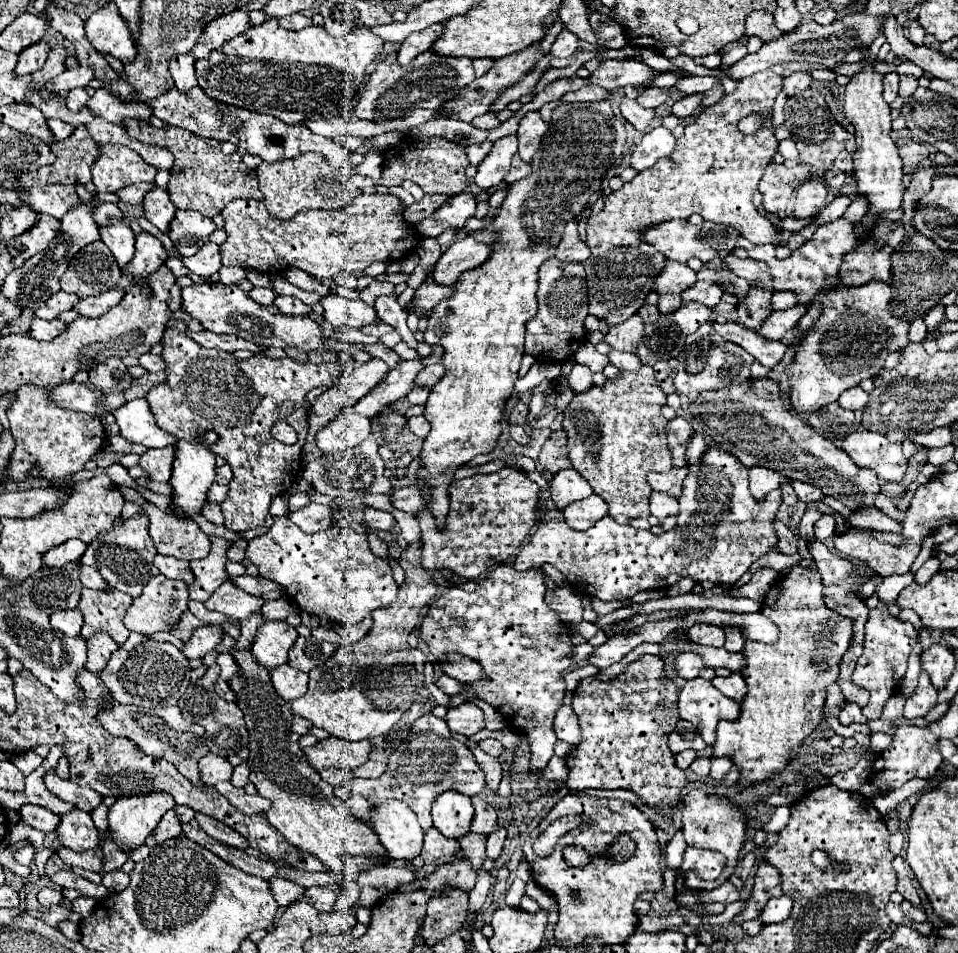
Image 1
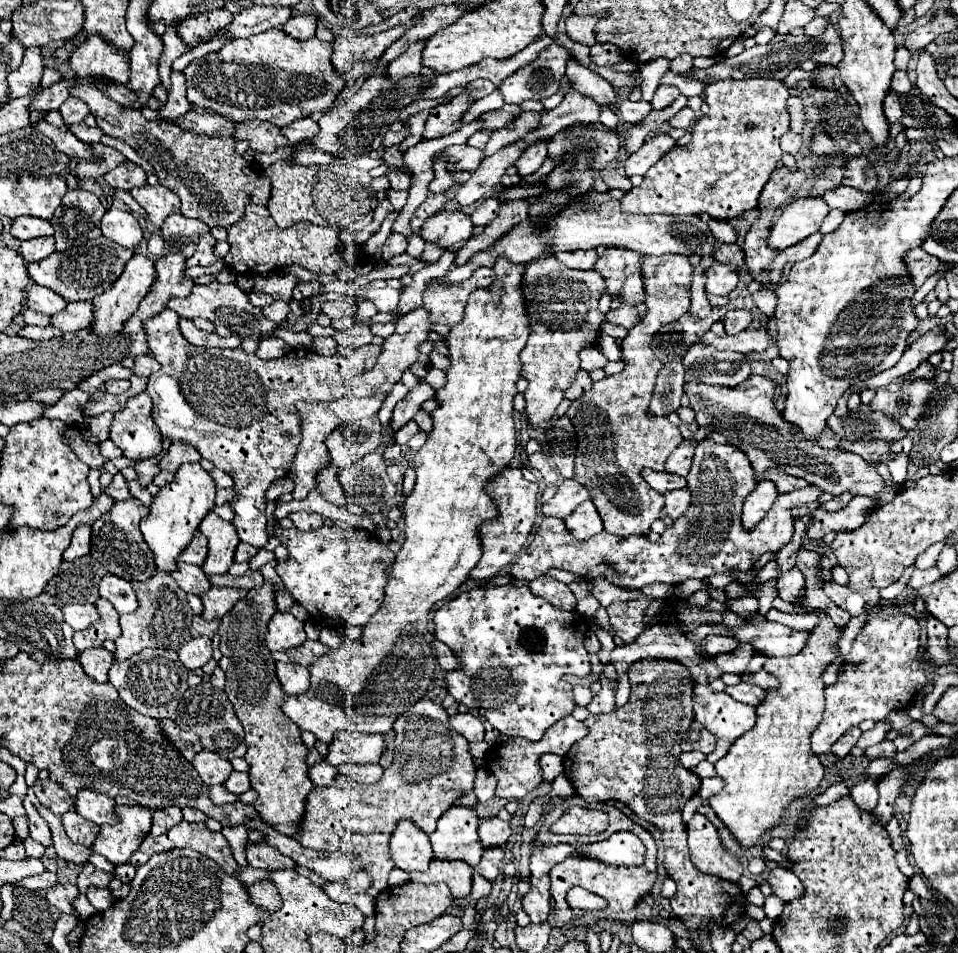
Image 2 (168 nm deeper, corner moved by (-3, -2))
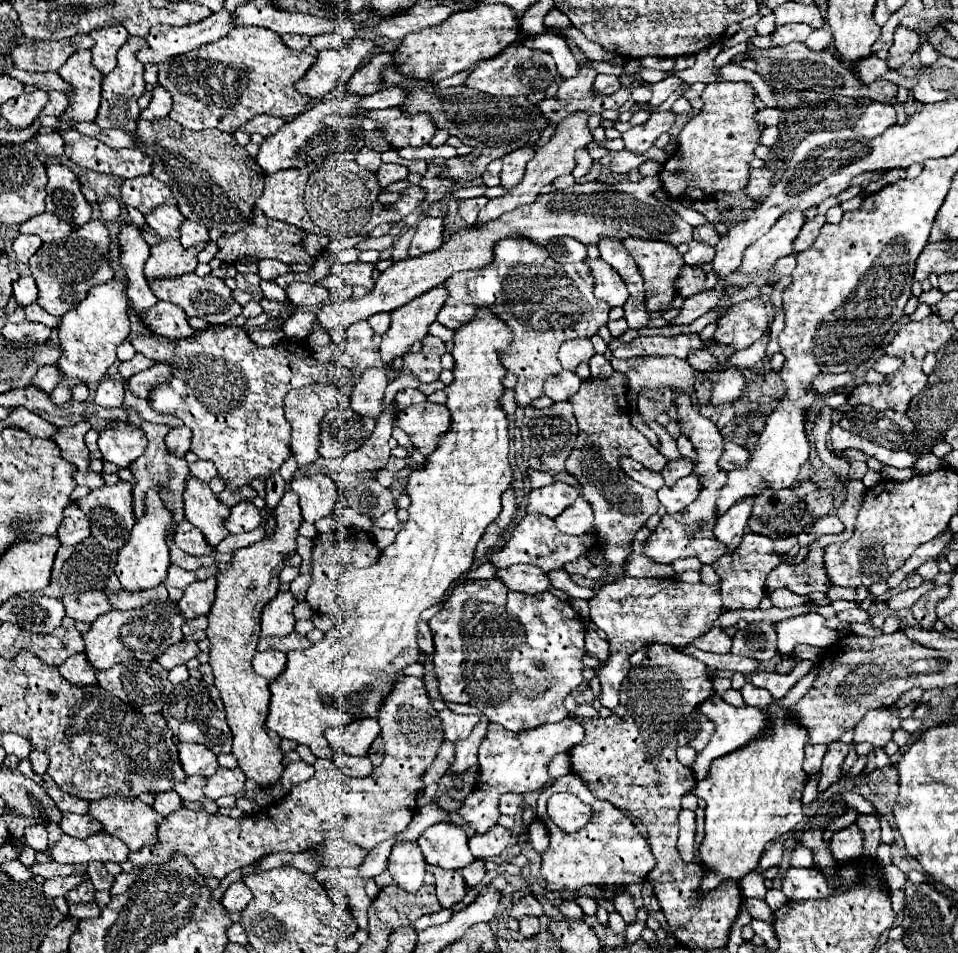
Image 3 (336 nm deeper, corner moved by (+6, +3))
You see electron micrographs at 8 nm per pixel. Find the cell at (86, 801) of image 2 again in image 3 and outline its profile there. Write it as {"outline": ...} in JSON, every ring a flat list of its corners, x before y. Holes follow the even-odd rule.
{"outline":[[106,797,90,803,88,815,98,819,110,835,120,835,130,851,156,843,156,829,162,823,162,815,152,807,144,805,140,799,128,801,124,797]]}

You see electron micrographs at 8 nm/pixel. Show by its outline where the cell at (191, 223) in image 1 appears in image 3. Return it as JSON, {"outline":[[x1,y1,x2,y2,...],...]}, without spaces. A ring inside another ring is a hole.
{"outline":[[176,205,156,207,146,217,146,223,162,237,162,239,180,239,180,223,184,223,184,215,180,215]]}

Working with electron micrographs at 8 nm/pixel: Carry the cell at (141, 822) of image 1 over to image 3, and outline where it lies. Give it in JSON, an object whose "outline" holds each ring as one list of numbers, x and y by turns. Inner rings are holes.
{"outline":[[98,831,92,837,86,839,76,839,64,835,58,845,54,845,48,855,58,861,58,863,68,863,68,865,82,865,88,861,114,861,122,863,128,859,128,845,114,835,108,835,106,831]]}

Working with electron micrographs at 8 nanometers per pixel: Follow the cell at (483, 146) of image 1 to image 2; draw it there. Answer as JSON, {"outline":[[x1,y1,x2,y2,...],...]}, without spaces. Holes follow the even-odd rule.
{"outline":[[467,144,463,146,449,146,447,150,447,164,449,164,449,170,467,170,467,172,473,172,481,160,483,160,483,152,481,150,475,150,475,148,469,148]]}

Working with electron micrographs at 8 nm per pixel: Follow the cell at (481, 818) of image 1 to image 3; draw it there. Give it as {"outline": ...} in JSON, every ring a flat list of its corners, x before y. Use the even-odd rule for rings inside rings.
{"outline":[[496,825,492,829,488,829,488,833,484,835,472,835,470,837,470,851,474,857,478,859,488,859,488,857,496,857,500,855,506,845,510,843,510,829,502,827,502,825]]}

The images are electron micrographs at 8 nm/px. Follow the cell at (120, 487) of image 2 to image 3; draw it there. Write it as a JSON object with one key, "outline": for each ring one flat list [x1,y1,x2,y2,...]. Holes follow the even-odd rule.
{"outline":[[76,471,76,473,74,473,74,479,76,479,78,485,86,485,86,487,90,487,90,489,106,487,106,483,104,483,104,479,102,479,102,473,92,473,92,471,82,473,82,471]]}

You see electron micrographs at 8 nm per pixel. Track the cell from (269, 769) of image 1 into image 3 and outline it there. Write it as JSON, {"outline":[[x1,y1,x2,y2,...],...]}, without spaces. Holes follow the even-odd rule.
{"outline":[[286,491,280,505,274,511,276,515,276,529,266,541,250,545,246,549,238,549,234,553,234,561,230,563,228,571,218,573,218,589,216,601,212,603,212,611,208,613,208,629,206,635,210,639,210,665,214,669,214,685,218,687,224,707,228,725,234,735,232,753,238,761,240,771,246,779,258,783,260,789,274,787,284,773,284,753,280,749,280,737,274,731,268,731,266,717,268,717,268,703,270,703,270,689,268,681,252,669,252,659,256,655,258,639,260,639,260,615,268,601,272,601,280,589,278,575,284,569,282,555,290,555,296,551,296,537,298,527,302,523,298,497,292,491]]}

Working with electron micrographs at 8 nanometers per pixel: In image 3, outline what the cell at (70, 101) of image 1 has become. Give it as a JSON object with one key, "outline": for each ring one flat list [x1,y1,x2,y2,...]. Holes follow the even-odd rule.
{"outline":[[50,91,50,101,44,107,44,111,40,115,62,115,68,109,68,95,60,93,60,91]]}

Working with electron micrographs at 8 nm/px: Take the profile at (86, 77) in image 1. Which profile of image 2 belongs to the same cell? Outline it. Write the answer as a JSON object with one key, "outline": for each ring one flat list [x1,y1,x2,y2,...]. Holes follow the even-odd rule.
{"outline":[[61,80,57,84,53,84,51,88,45,88,41,90,37,96,33,96,31,104,29,104,29,110,37,110,37,112,51,112,51,110,57,110,67,98,69,98,69,90,67,90,67,84,71,84,69,80]]}

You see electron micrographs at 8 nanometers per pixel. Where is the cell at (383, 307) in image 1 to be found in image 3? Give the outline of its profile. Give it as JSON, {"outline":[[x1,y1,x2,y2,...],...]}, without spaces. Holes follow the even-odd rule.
{"outline":[[352,261,352,263,334,263,330,273,338,275,350,287,364,287,364,289,372,291,372,287,374,287,372,271,374,271,374,263]]}

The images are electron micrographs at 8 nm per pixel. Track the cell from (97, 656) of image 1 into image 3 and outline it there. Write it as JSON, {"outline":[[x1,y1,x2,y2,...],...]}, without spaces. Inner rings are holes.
{"outline":[[84,653,72,655,66,659,64,665,60,665,60,673,64,679,76,685,94,685,96,683,96,669,88,663,88,657]]}

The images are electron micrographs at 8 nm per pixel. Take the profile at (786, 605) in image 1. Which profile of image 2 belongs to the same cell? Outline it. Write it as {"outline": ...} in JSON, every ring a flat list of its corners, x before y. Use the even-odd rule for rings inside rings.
{"outline":[[817,610,817,614,821,620,819,620,817,628,811,630,809,644,799,654,778,659,769,658,764,664,763,668,781,682,781,688,777,692,765,694,765,702,757,706,757,724,749,732,745,732,745,736,741,736,741,740,737,740,737,744,733,744,731,752,727,752,727,756,723,756,715,764,717,776,723,778,725,786,719,794,709,798,709,804,715,810,715,814,719,816,719,820,729,828,729,832,733,834,733,838,739,842,739,846,743,850,757,846,767,830,771,830,783,822,789,804,797,798,809,796,823,780,825,766,813,754,813,750,809,746,809,742,811,742,809,738,815,732,815,728,819,726,821,714,825,708,825,696,823,696,825,684,821,680,821,674,829,666,829,662,835,658,835,654,831,652,831,646,837,644,843,630,835,626,835,622,831,620,831,616,825,610]]}

